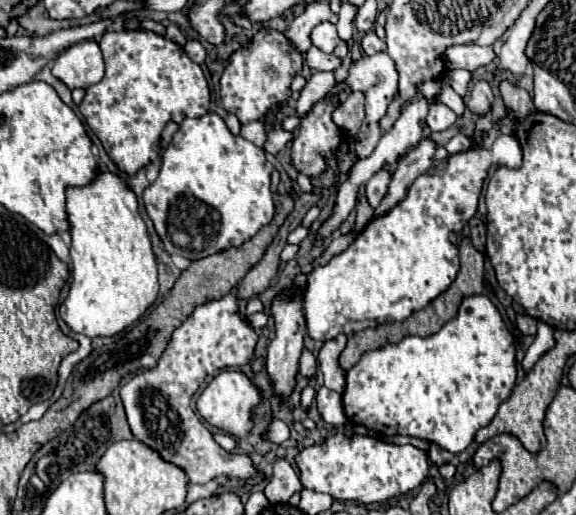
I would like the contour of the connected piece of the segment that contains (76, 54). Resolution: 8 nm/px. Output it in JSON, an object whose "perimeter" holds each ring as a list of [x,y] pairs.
{"perimeter":[[[82,41],[68,47],[56,57],[52,73],[70,89],[88,89],[90,85],[96,85],[104,77],[104,59],[98,43]]]}

